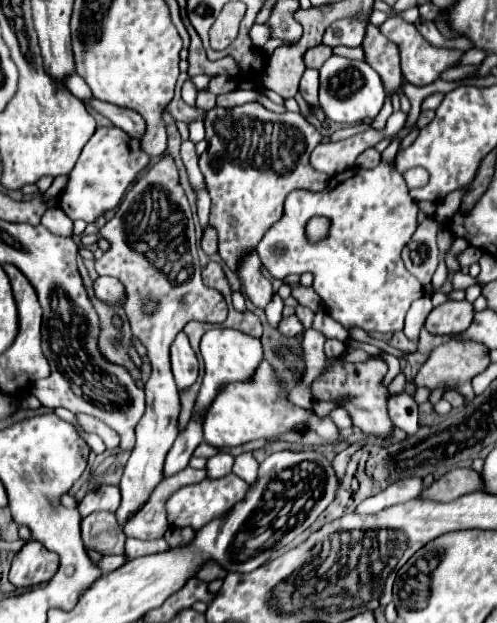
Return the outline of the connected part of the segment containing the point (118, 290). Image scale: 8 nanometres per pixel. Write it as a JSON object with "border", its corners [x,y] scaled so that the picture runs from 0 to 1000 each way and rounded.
{"border":[[[195,445],[187,451],[187,467],[191,467],[191,477],[203,480],[203,483],[239,483],[252,477],[252,464],[243,457],[239,448],[231,445]]]}

